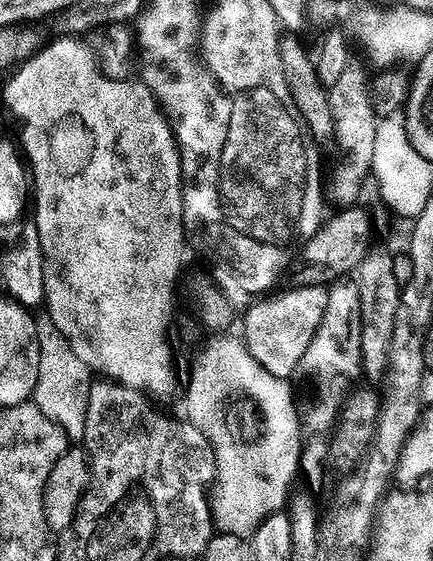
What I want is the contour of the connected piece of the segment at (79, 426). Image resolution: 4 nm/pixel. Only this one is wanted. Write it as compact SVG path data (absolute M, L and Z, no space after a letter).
M52 323L38 324L37 342L39 379L35 379L35 391L31 400L39 407L39 411L43 411L43 415L47 415L47 419L51 419L62 429L70 442L84 442L91 370L87 363L83 363L83 359L79 359L79 355L75 355L75 351L71 351L67 339L63 339L63 335Z

